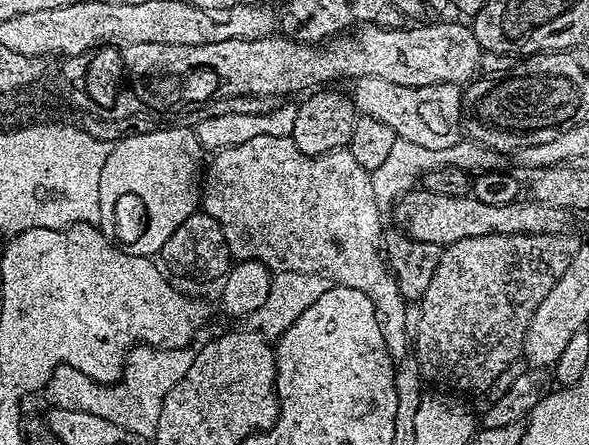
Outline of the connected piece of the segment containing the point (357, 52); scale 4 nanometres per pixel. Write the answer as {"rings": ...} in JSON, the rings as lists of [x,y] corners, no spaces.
{"rings":[[[371,22],[371,24],[365,24],[359,27],[353,34],[348,33],[342,35],[341,37],[330,39],[326,45],[325,44],[310,44],[310,43],[300,43],[294,42],[286,36],[280,36],[277,34],[272,34],[269,37],[258,38],[257,40],[223,40],[220,43],[212,44],[158,44],[153,41],[145,41],[144,44],[137,44],[136,42],[126,43],[121,50],[121,56],[123,60],[124,69],[135,78],[138,78],[141,73],[149,72],[149,70],[155,70],[155,68],[167,68],[167,70],[185,70],[185,68],[191,68],[193,64],[209,64],[213,66],[219,76],[223,78],[221,81],[222,93],[229,95],[239,95],[239,94],[259,94],[259,95],[277,95],[279,97],[287,96],[293,92],[299,92],[305,90],[304,92],[331,84],[333,80],[339,78],[348,78],[348,80],[354,80],[357,78],[364,78],[365,76],[373,76],[377,79],[383,79],[392,81],[393,84],[400,84],[406,87],[429,87],[430,84],[435,84],[437,82],[453,82],[456,84],[467,84],[472,81],[480,73],[481,63],[483,61],[484,51],[477,44],[477,36],[475,35],[474,29],[470,25],[462,26],[459,22],[435,22],[433,24],[425,24],[423,26],[408,26],[403,29],[385,29],[381,27],[377,22]]]}

